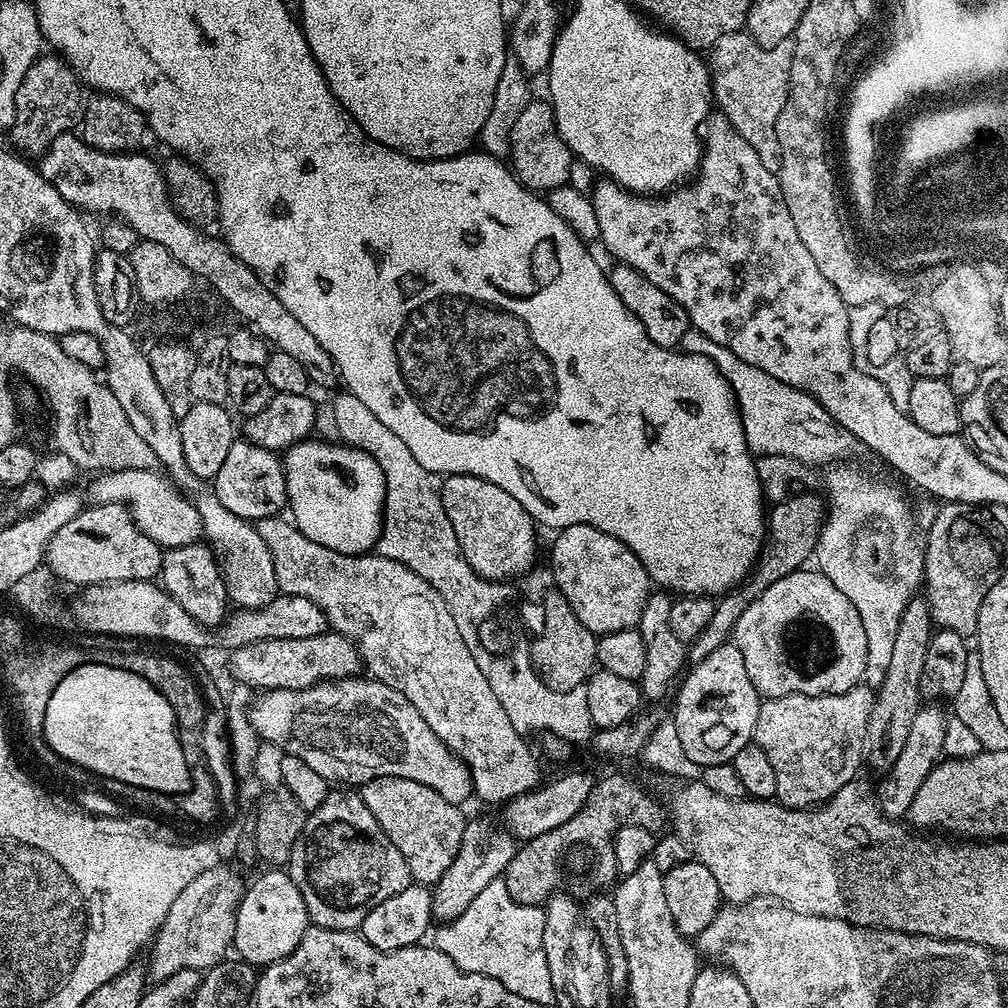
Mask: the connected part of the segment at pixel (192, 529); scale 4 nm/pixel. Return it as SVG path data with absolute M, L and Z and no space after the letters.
M148 469L124 471L105 471L101 473L90 486L92 494L91 501L97 504L123 504L127 506L132 514L132 520L147 537L150 537L155 544L161 548L177 548L182 545L190 545L197 543L203 537L202 520L197 512L195 503L189 502L181 498L184 497L173 485L163 476L157 475L158 472Z

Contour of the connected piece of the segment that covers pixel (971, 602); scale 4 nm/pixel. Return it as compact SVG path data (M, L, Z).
M948 502L941 508L944 509L933 518L932 528L930 524L926 532L926 551L924 554L924 584L926 585L926 592L928 588L926 599L930 606L930 614L937 625L954 631L965 638L972 638L976 634L978 614L982 610L984 595L981 594L980 590L974 590L974 588L958 588L956 592L950 592L954 560L952 560L952 554L948 554L948 548L946 548L946 530L948 530L950 522L954 520L954 514L958 510L966 510L966 504Z

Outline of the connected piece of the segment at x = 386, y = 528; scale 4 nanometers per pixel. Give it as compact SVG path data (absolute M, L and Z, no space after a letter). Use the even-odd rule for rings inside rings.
M344 390L341 393L332 400L331 423L339 432L344 432L347 437L345 444L370 454L384 475L384 518L375 551L405 564L423 580L430 582L438 594L442 594L442 602L446 602L454 618L454 626L458 626L458 634L462 634L462 642L466 642L466 650L470 650L478 670L482 670L486 682L490 682L490 690L494 690L498 702L502 702L502 710L506 710L506 718L510 718L510 726L514 726L514 730L521 734L548 733L565 742L587 741L594 731L594 725L590 710L586 707L586 690L583 686L569 692L559 692L542 683L535 668L515 668L504 654L494 653L482 646L482 622L493 619L495 612L492 611L511 598L513 585L482 578L470 566L470 562L466 562L458 546L458 534L454 534L454 526L450 526L450 518L442 506L441 477L426 470L426 466L422 466L422 462L410 454L410 446L406 446L406 442L402 442L402 438L398 438L390 426L382 426L382 422L378 422L378 418L366 410L366 405L358 402L353 392Z

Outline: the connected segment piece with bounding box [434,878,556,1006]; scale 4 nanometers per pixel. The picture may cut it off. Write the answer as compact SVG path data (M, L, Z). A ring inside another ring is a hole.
M496 879L466 907L459 918L437 927L434 946L453 960L462 972L494 978L514 994L541 1006L556 1003L554 986L543 949L543 907L522 905L507 892L503 879Z

